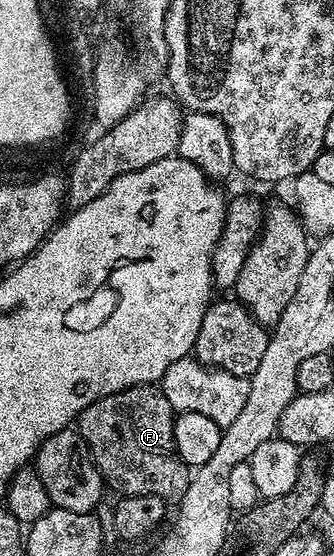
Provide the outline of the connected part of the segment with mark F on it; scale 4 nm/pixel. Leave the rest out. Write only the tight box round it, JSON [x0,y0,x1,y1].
[77,385,191,503]

